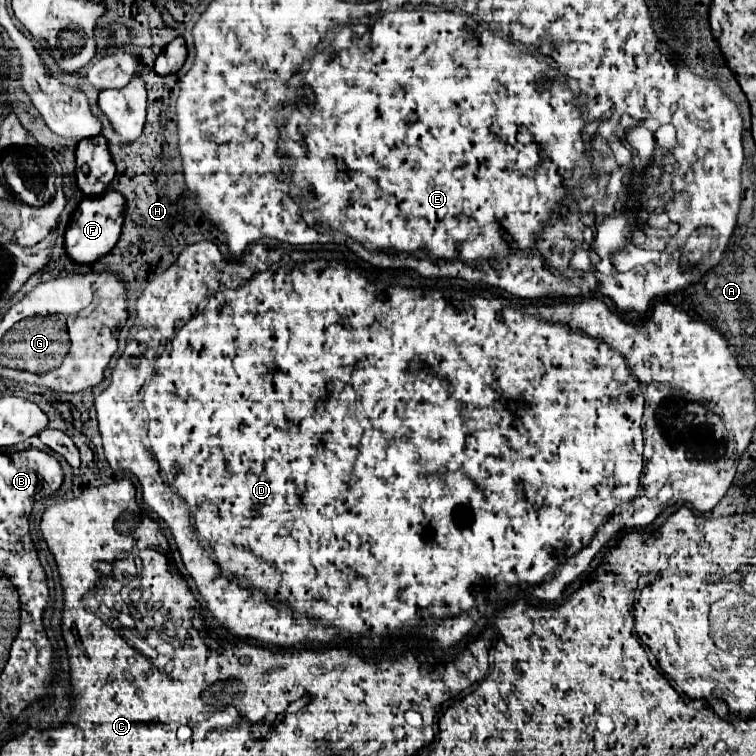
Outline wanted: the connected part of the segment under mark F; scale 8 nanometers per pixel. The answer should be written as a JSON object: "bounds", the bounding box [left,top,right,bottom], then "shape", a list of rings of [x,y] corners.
{"bounds":[65,190,125,264],"shape":[[[107,190],[97,198],[85,198],[77,206],[77,212],[73,212],[73,220],[69,222],[65,232],[65,252],[73,262],[93,264],[111,252],[111,248],[115,246],[121,234],[123,204],[125,204],[125,198],[121,194],[117,194],[115,190]]]}

